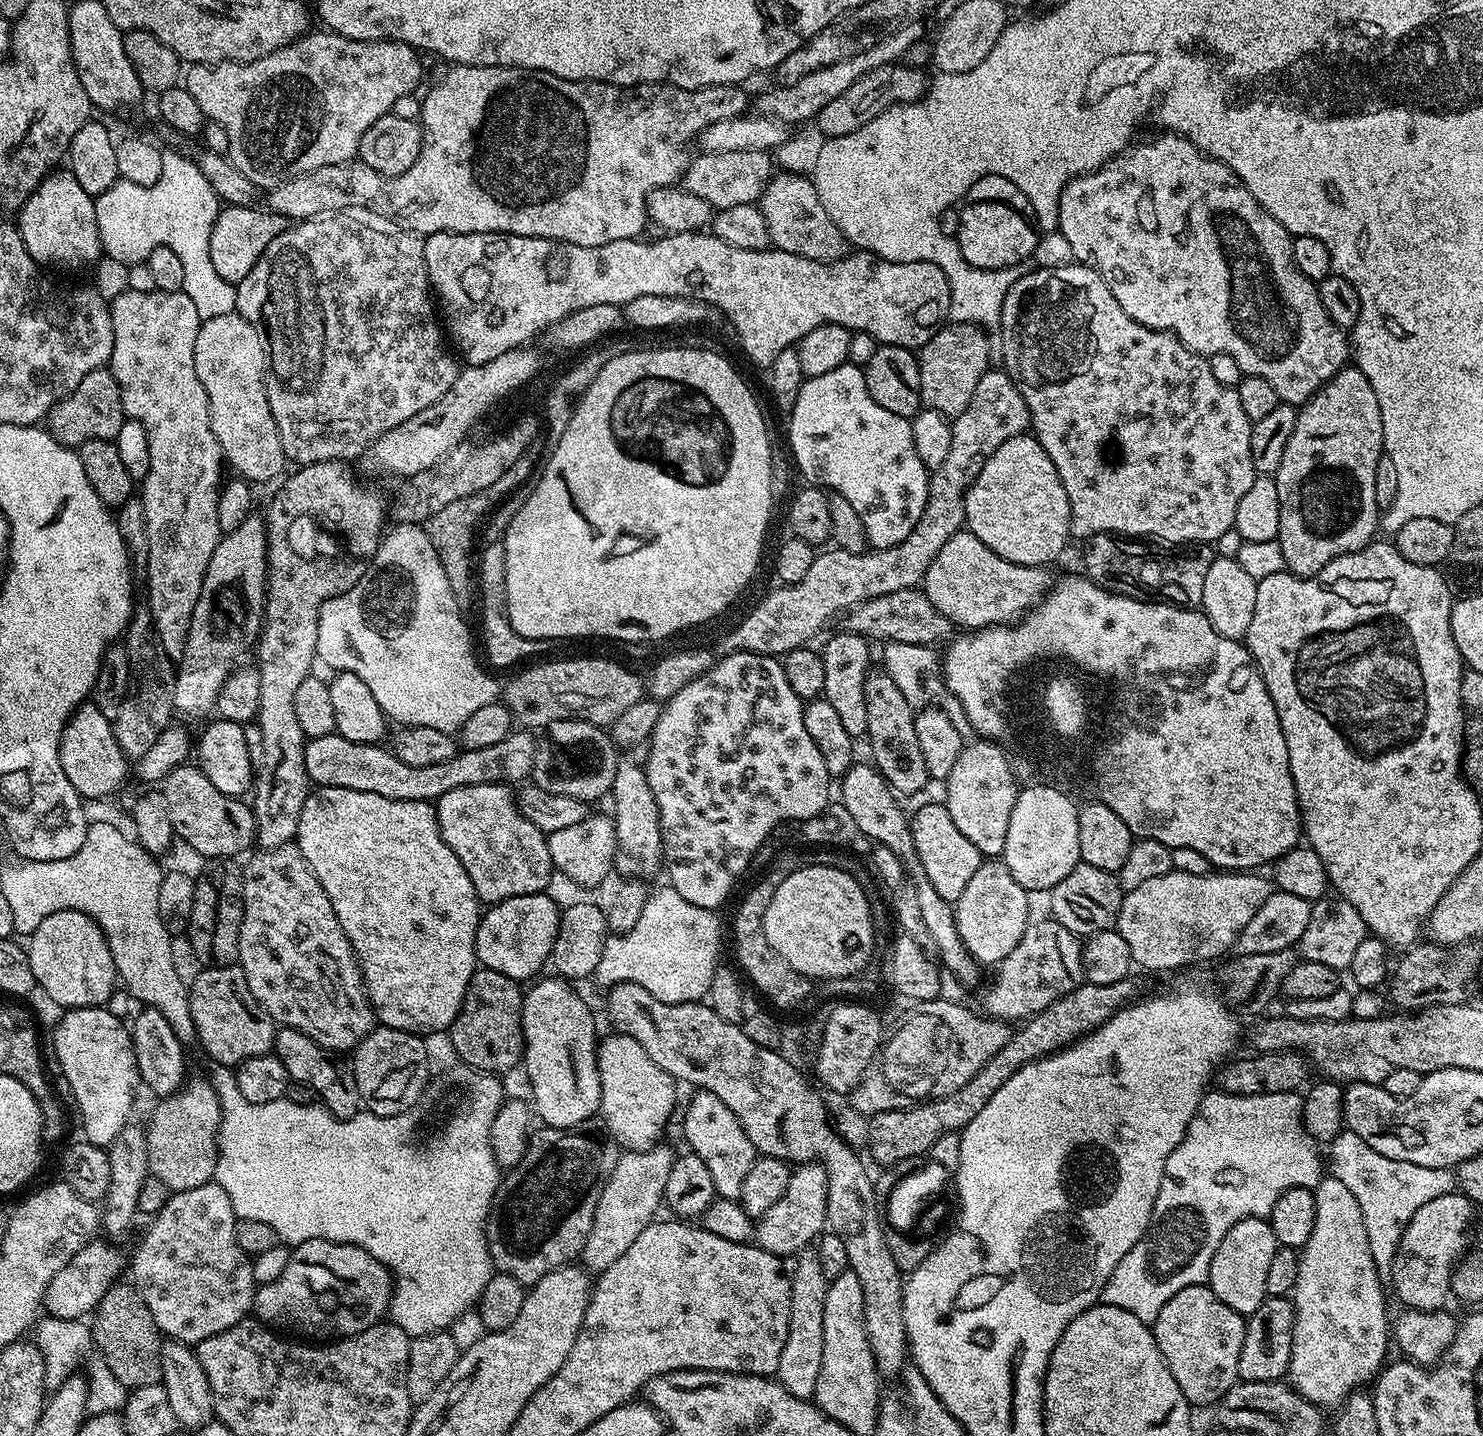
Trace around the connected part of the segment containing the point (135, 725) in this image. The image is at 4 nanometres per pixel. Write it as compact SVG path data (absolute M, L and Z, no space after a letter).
M135 611L131 623L126 626L129 663L133 668L135 679L137 676L140 680L136 692L134 688L134 691L125 697L118 712L118 718L113 721L118 746L132 762L139 760L142 754L146 754L146 750L150 750L150 746L154 746L154 742L173 723L175 707L173 702L173 688L176 685L174 662L156 643L151 613L143 611Z

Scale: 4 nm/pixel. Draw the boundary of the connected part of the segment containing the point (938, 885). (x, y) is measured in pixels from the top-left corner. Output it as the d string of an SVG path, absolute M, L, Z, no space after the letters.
M943 803L922 805L916 813L914 811L911 813L910 823L914 846L922 862L922 870L926 878L930 878L934 890L938 890L938 894L942 894L942 898L949 902L962 898L962 890L966 890L974 870L978 870L978 866L982 863L978 846L974 846L974 842L970 842L970 838L966 838L966 834L962 834L958 826L954 826L954 818L950 818L948 809Z

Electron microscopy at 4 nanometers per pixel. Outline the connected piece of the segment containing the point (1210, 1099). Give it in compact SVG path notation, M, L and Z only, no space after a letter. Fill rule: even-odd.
M1212 1091L1205 1094L1200 1100L1196 1117L1190 1122L1188 1132L1174 1150L1174 1154L1170 1154L1170 1158L1166 1158L1166 1170L1162 1178L1162 1186L1158 1190L1158 1198L1154 1202L1152 1227L1148 1235L1132 1247L1130 1254L1126 1254L1126 1258L1122 1258L1122 1262L1118 1262L1118 1266L1114 1266L1114 1274L1110 1274L1110 1282L1106 1282L1102 1293L1103 1303L1113 1304L1122 1310L1130 1310L1130 1314L1134 1314L1134 1318L1138 1318L1143 1324L1149 1326L1158 1318L1158 1310L1162 1310L1162 1306L1166 1306L1166 1302L1170 1302L1170 1298L1174 1298L1174 1294L1178 1294L1178 1290L1186 1290L1186 1286L1194 1286L1207 1281L1210 1262L1214 1258L1222 1238L1226 1238L1226 1230L1230 1230L1230 1226L1234 1226L1234 1222L1242 1222L1242 1218L1247 1216L1271 1217L1274 1202L1278 1202L1278 1198L1282 1198L1282 1194L1286 1194L1291 1188L1315 1189L1326 1172L1325 1165L1322 1163L1321 1145L1313 1140L1312 1135L1306 1130L1304 1125L1304 1101L1296 1092L1232 1096L1228 1092Z

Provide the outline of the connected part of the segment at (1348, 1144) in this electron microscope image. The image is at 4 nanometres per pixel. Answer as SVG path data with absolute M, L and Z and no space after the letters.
M1347 1130L1335 1136L1327 1149L1326 1168L1331 1176L1350 1189L1350 1194L1354 1194L1358 1201L1358 1210L1362 1210L1362 1222L1366 1222L1366 1234L1370 1238L1370 1252L1384 1278L1391 1277L1398 1242L1402 1242L1410 1218L1414 1218L1426 1202L1442 1198L1442 1194L1455 1192L1458 1188L1457 1173L1453 1169L1418 1166L1414 1162L1386 1158L1386 1154L1378 1154L1378 1150L1366 1146L1358 1134Z

